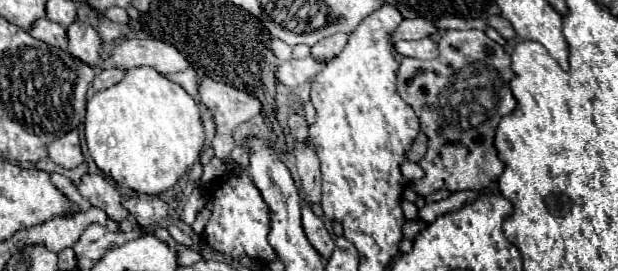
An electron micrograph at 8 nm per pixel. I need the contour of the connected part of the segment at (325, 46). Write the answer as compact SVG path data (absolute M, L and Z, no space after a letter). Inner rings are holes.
M333 34L333 36L327 36L323 40L319 40L313 48L311 48L311 54L315 58L321 58L321 60L329 60L329 58L335 58L343 46L347 44L347 34Z

